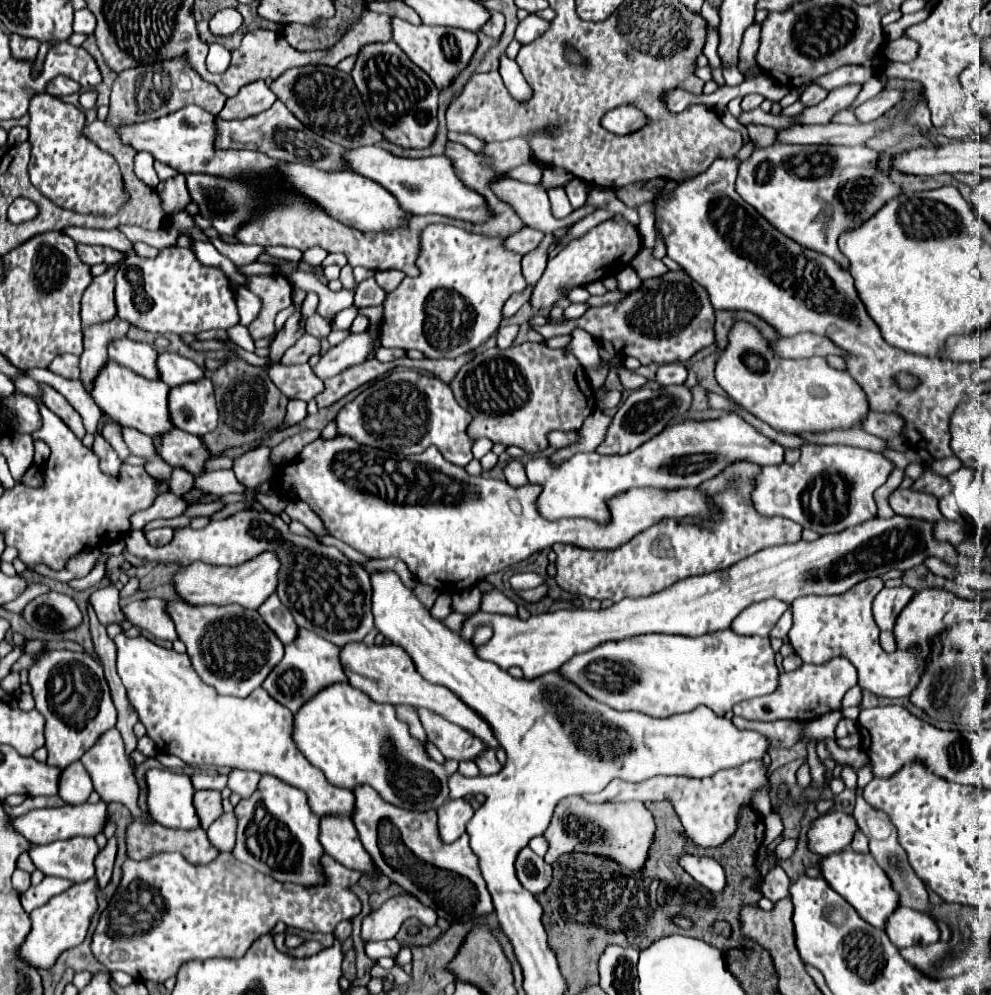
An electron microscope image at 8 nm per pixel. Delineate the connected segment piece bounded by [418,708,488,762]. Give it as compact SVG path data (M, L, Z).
M420 708L418 710L422 726L426 728L426 736L438 746L438 750L444 754L444 758L452 760L476 760L488 746L478 740L474 734L466 732L464 728L444 720L442 716Z

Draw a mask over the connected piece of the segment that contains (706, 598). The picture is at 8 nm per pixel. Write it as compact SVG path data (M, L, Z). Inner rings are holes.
M892 516L888 520L872 518L858 528L820 536L816 542L800 540L796 544L764 548L726 570L688 576L686 580L678 580L660 592L644 598L624 598L612 608L598 612L572 608L534 614L528 620L520 620L508 614L488 614L478 610L464 620L460 636L474 646L476 656L482 660L494 662L502 670L520 666L526 680L536 680L548 672L554 672L574 654L592 650L608 640L624 640L646 632L700 636L704 632L728 628L732 620L754 602L778 598L792 604L796 598L808 594L842 594L870 576L918 566L926 556L936 556L960 568L968 566L970 558L962 558L948 542L936 542L932 538L932 528L934 522L904 516ZM480 626L490 626L494 634L486 644L476 646L472 636Z

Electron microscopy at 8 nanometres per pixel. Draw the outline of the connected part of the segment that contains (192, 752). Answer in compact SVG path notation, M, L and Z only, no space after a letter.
M118 634L118 674L128 692L128 702L138 712L158 752L174 754L186 764L228 766L272 774L282 782L300 788L308 796L310 810L318 816L348 816L356 812L354 794L334 788L320 768L314 768L294 742L294 714L278 704L264 688L246 698L222 696L206 684L190 664L188 654L162 648L144 636L128 638Z

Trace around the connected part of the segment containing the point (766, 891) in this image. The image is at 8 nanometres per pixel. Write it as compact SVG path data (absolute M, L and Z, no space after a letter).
M776 866L772 868L766 876L764 876L764 884L762 884L762 894L772 900L772 902L778 902L782 898L788 896L788 888L790 888L790 880L786 876L786 872Z

